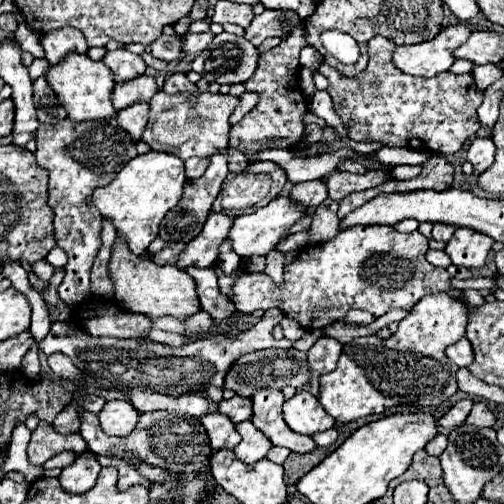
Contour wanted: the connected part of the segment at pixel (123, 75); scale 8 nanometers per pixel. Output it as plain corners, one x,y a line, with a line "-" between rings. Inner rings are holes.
116,49
116,51
108,51
106,57
102,59
106,63
106,67
114,73
116,83
124,83
130,79
136,79
140,75
144,75
146,71
146,63
140,55
130,53
128,49

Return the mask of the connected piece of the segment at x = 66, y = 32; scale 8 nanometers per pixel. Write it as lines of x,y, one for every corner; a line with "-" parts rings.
62,27
58,31
42,33
40,35
40,45
44,49
44,57
52,65
60,63
60,59
64,59
64,55
68,51
78,51
78,53
86,53
88,51
84,35
78,29
74,29
74,27

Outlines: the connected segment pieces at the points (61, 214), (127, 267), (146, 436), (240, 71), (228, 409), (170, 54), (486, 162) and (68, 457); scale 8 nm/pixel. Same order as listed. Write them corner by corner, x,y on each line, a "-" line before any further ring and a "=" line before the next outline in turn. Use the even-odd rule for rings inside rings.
112,117
102,121
102,125
98,121
76,123
70,119
56,125
42,123
36,145
38,165
50,175
48,205
54,209
56,243
68,255
68,265
64,267
66,275
58,287
58,295
68,307
76,307
90,297
90,269
102,247
102,217
92,203
92,193
96,187
108,185
122,167
138,155
136,143
124,129
118,129
118,121
=
116,239
110,259
110,275
116,287
114,299
126,307
128,311
142,313
150,319
172,315
180,321
186,321
194,313
200,311
200,301
196,293
196,283
186,271
178,271
176,265
158,267
154,261
146,261
142,257
136,257
122,239
=
84,411
80,435
88,443
88,449
96,455
118,457
132,465
136,461
142,461
146,465
162,467
172,473
198,473
198,471
202,471
202,467
208,465
210,455
212,455
208,435
198,419
182,419
182,417
174,417
166,411
154,411
154,413
140,415
136,429
126,437
108,437
104,431
100,431
98,417
94,413
=
220,33
194,61
194,71
210,83
244,83
254,75
258,49
244,37
=
234,395
232,399
222,399
218,403
218,411
222,415
226,415
232,423
240,423
240,421
246,421
252,417
252,403
250,399
246,397
240,397
240,395
=
178,34
172,35
172,37
166,37
166,35
160,35
158,39
154,39
152,41
152,45
146,45
146,51
152,55
152,57
156,57
156,59
162,59
162,61
174,61
174,59
178,59
180,57
180,53
182,53
182,49
180,49
180,45
182,45
183,36
=
476,137
468,149
468,161
474,165
474,175
484,173
494,163
494,143
492,139
=
64,451
64,453
60,453
60,455
52,457
52,459
48,459
48,461
44,463
44,469
54,469
54,467
64,469
64,467
68,467
72,461
74,461
74,453

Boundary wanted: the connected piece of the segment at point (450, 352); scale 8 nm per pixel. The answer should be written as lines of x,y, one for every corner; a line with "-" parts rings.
462,337
460,341
456,341
454,345
450,345
446,349
446,357
452,359
458,367
468,367
474,359
474,353
472,353
472,347
470,347
470,341
466,337

